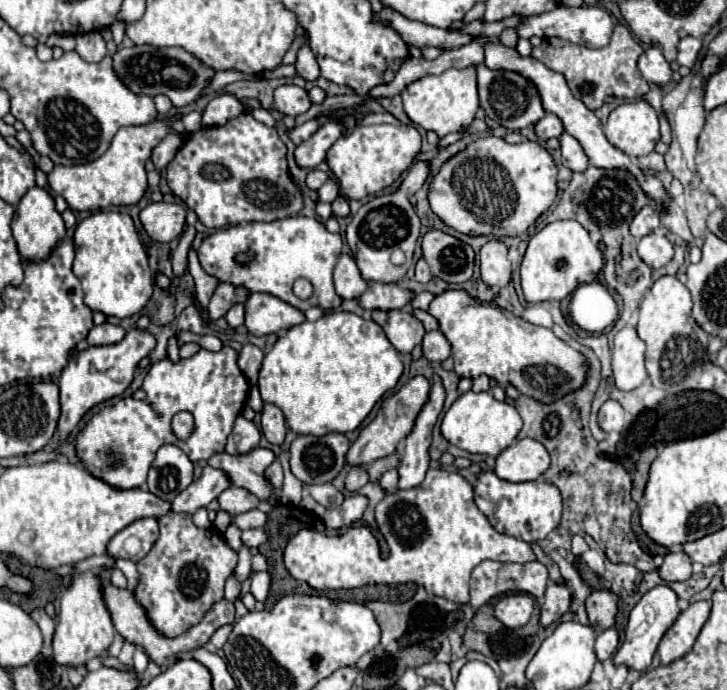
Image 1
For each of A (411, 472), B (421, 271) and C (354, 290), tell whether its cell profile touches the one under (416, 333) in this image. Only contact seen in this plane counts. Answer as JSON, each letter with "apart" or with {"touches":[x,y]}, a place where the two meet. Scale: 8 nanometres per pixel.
{"A":"apart","B":"apart","C":"apart"}

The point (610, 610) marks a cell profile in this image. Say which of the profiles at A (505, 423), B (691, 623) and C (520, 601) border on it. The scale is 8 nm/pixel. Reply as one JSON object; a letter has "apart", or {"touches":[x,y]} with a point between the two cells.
{"A":"apart","B":"apart","C":"apart"}

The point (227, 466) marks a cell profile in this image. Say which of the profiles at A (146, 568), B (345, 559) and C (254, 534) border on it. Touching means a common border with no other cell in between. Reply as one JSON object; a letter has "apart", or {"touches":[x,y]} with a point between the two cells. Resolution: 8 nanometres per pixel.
{"A":"apart","B":"apart","C":"apart"}

